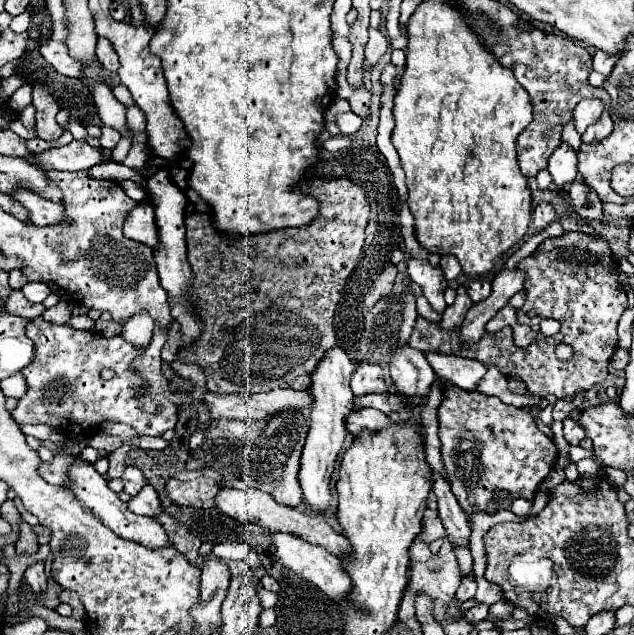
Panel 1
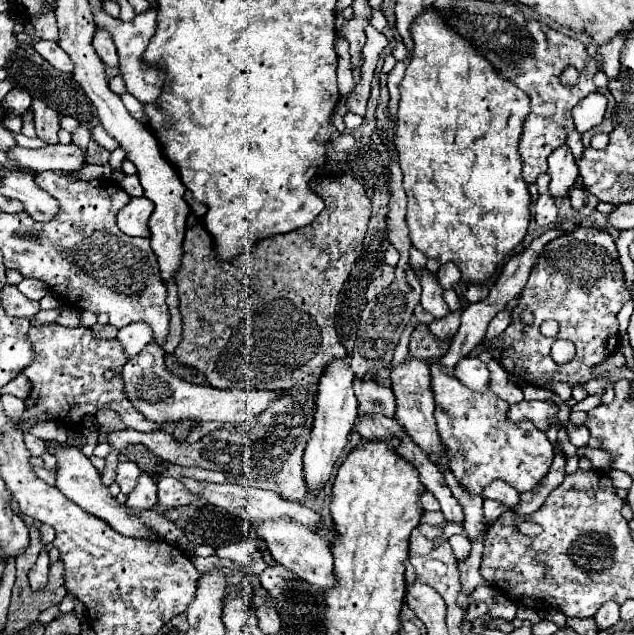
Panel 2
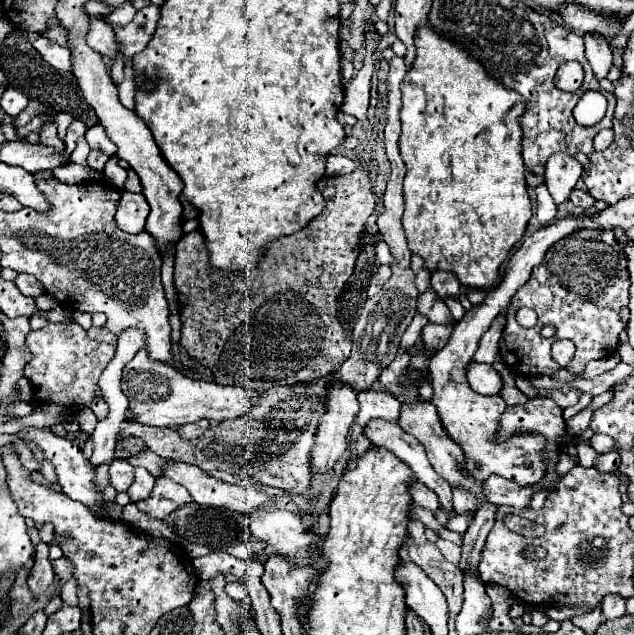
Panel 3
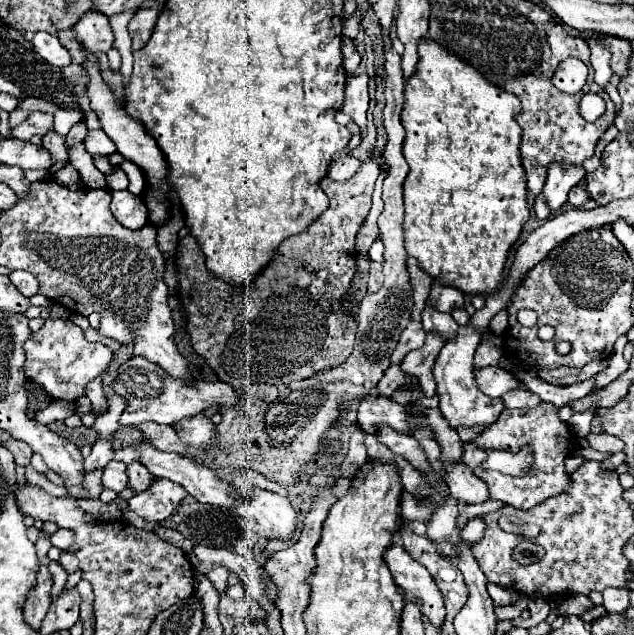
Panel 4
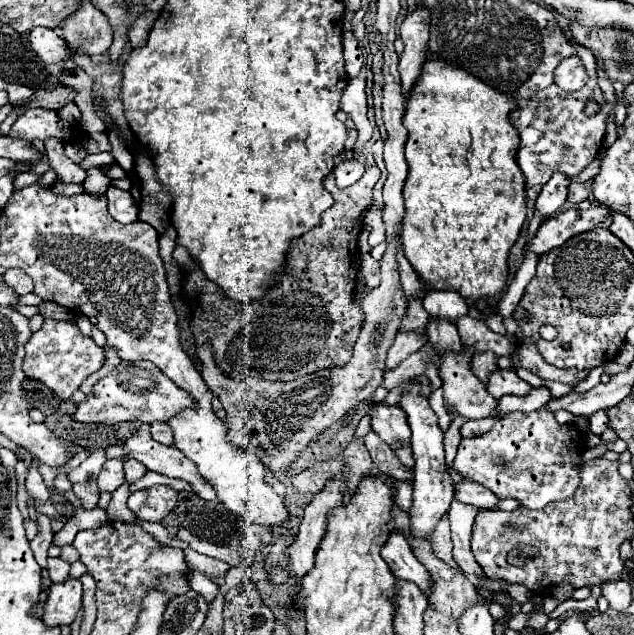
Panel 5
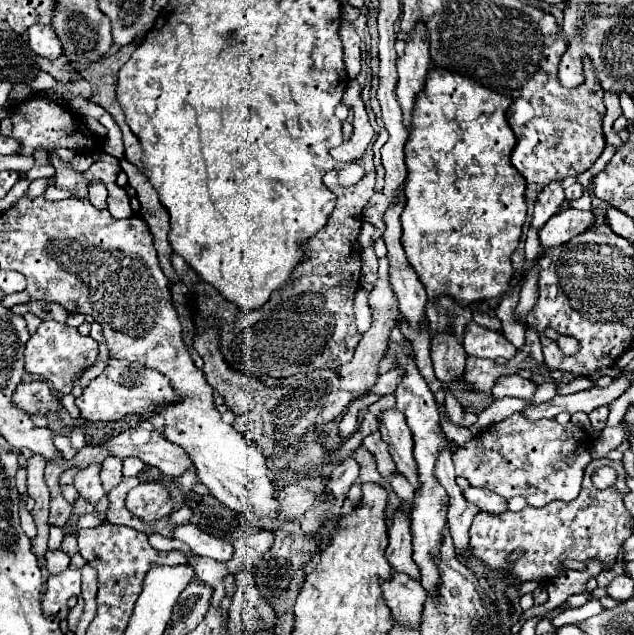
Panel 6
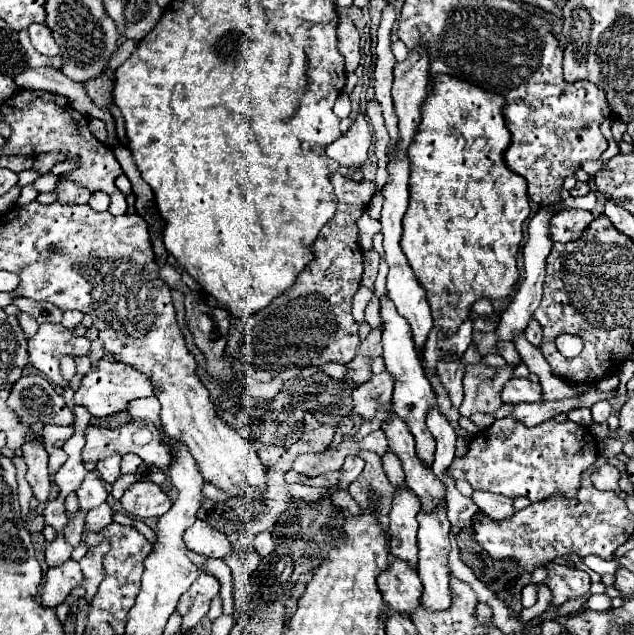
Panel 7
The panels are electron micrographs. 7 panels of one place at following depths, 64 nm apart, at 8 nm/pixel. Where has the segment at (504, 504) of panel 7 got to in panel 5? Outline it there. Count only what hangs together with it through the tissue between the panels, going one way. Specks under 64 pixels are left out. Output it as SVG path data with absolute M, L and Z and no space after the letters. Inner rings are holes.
M462 480L460 484L454 486L456 488L456 498L464 504L472 504L476 508L484 508L484 510L494 510L500 502L500 498L490 492L488 488L476 484L476 482L470 482L470 480Z

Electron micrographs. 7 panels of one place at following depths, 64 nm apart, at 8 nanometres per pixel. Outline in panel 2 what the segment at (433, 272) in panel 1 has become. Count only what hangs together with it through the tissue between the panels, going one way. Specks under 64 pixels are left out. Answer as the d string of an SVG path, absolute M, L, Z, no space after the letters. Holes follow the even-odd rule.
M424 270L422 276L420 276L420 284L422 284L422 298L420 298L422 308L426 312L430 312L436 320L444 318L450 310L448 310L448 306L442 298L442 288L440 288L440 284L436 284L434 274Z

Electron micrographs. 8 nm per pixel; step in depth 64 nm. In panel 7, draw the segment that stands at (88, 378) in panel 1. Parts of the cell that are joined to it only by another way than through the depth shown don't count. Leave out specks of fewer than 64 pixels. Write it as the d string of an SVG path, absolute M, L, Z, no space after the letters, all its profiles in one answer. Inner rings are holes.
M42 324L34 338L28 340L28 354L30 364L38 368L50 382L66 386L68 382L60 376L58 358L62 354L82 356L88 354L90 340L88 338L74 338L72 330L64 328L62 324Z

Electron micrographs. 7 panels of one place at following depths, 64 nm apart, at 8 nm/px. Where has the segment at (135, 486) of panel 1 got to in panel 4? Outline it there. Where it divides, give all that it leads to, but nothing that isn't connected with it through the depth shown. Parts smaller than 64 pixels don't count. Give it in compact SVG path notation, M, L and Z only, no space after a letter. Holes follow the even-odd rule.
M108 462L104 466L104 474L102 474L102 486L110 488L114 492L122 492L128 486L128 476L126 476L126 464L124 462Z

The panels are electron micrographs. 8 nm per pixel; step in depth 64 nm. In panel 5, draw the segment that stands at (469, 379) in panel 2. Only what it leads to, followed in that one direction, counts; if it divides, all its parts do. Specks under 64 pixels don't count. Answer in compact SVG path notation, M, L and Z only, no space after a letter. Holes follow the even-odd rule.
M500 370L494 372L486 384L488 392L498 400L506 394L512 396L528 396L528 392L532 390L532 386L528 382L524 382L514 370Z

